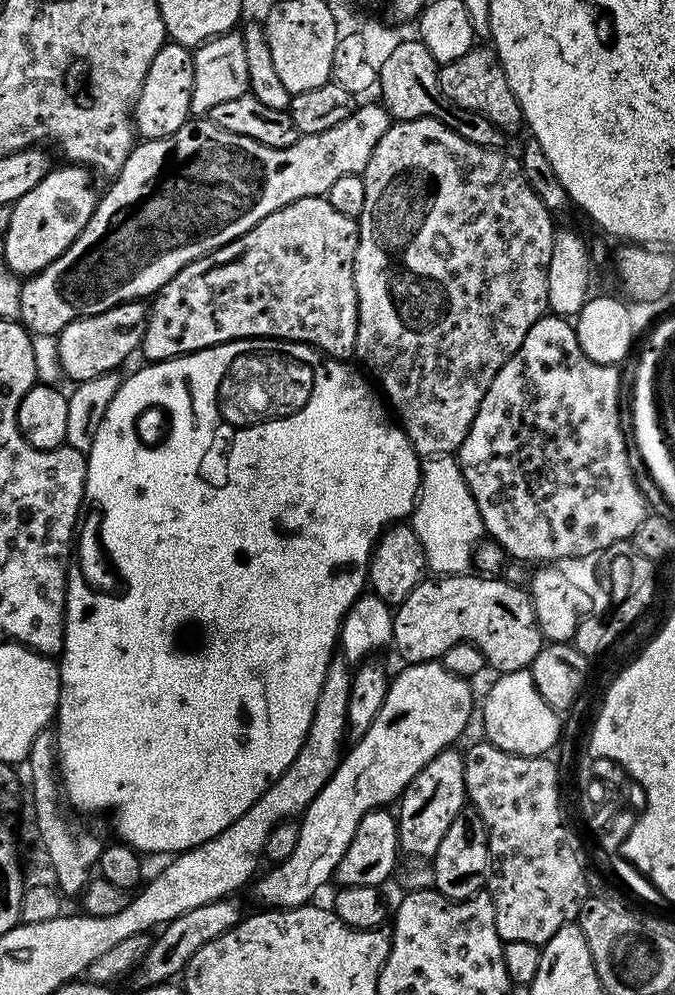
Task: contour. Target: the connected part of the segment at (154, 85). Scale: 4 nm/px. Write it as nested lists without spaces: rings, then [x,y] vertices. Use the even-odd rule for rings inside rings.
[[[166,42],[154,56],[146,72],[144,85],[136,100],[134,128],[145,140],[157,140],[174,134],[192,116],[190,90],[194,90],[194,62],[192,52],[181,44]]]

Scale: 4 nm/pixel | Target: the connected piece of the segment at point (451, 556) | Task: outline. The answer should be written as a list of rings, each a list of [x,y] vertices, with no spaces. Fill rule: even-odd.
[[[455,455],[434,456],[423,461],[420,469],[420,494],[410,517],[412,529],[422,542],[428,567],[441,576],[458,576],[473,567],[476,545],[485,535],[478,506],[470,494]]]

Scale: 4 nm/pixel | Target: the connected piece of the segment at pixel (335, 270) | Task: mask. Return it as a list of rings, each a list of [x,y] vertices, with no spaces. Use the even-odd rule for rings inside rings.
[[[307,196],[298,198],[286,206],[282,206],[274,214],[262,218],[262,222],[255,224],[246,234],[234,238],[234,242],[226,242],[213,252],[207,252],[202,258],[182,266],[166,286],[162,286],[155,296],[151,297],[152,309],[147,309],[144,322],[144,342],[142,352],[148,355],[149,361],[172,360],[175,356],[188,356],[191,352],[197,352],[203,348],[213,348],[219,344],[225,344],[231,340],[245,340],[250,342],[256,336],[270,336],[274,340],[293,340],[299,344],[310,344],[313,348],[333,356],[335,360],[347,361],[353,355],[358,334],[358,298],[354,286],[354,254],[358,250],[359,223],[353,217],[346,214],[338,214],[334,206],[324,196]]]

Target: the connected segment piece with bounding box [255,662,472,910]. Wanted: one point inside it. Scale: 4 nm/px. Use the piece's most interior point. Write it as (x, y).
(427, 708)

